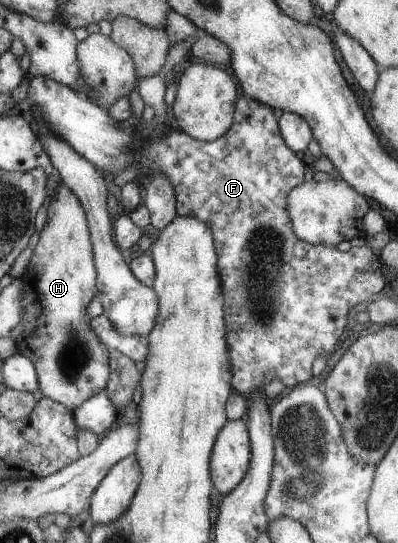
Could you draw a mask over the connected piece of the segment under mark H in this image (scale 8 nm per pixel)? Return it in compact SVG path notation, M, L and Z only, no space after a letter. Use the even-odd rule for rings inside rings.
M57 185L51 203L47 205L47 219L39 231L39 239L32 251L26 271L33 269L33 275L23 283L21 293L20 321L23 329L16 343L19 355L29 359L35 369L37 389L44 397L63 405L66 409L75 410L81 403L106 387L108 379L109 349L95 335L89 321L91 317L86 308L92 298L98 294L95 284L96 271L93 262L93 251L85 215L81 205L63 185Z

